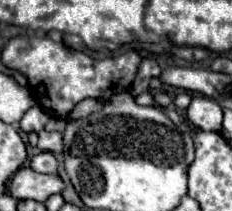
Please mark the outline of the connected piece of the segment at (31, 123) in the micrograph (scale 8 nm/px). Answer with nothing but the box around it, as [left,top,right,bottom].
[19,107,51,133]

